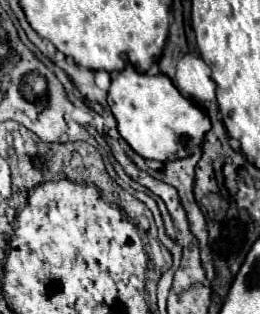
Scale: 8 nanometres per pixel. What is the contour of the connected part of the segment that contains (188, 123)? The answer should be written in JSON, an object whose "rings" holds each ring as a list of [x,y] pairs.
{"rings":[[[132,67],[116,73],[108,89],[108,105],[116,119],[120,137],[144,159],[174,161],[198,151],[204,133],[210,131],[210,119],[202,109],[180,95],[166,75],[140,75]]]}

